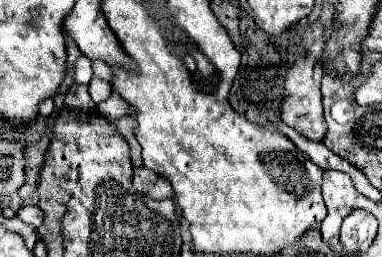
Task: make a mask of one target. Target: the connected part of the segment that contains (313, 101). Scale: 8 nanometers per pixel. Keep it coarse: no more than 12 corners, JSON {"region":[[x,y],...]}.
{"region":[[300,55],[284,83],[282,121],[312,141],[326,133],[316,59]]}

